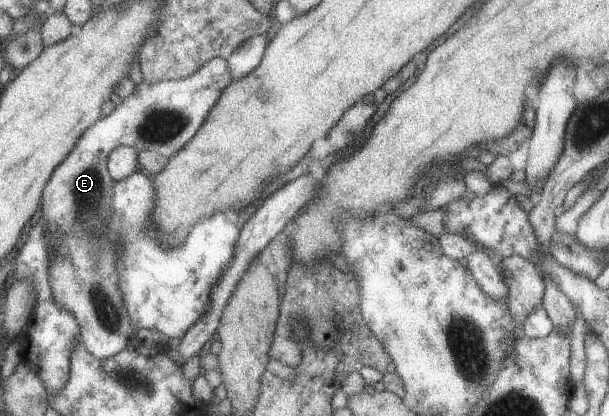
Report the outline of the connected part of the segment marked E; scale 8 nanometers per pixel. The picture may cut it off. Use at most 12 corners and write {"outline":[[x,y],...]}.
{"outline":[[227,59],[149,83],[83,134],[42,198],[52,294],[100,359],[136,328],[108,223],[121,145],[168,159],[233,83]]}

